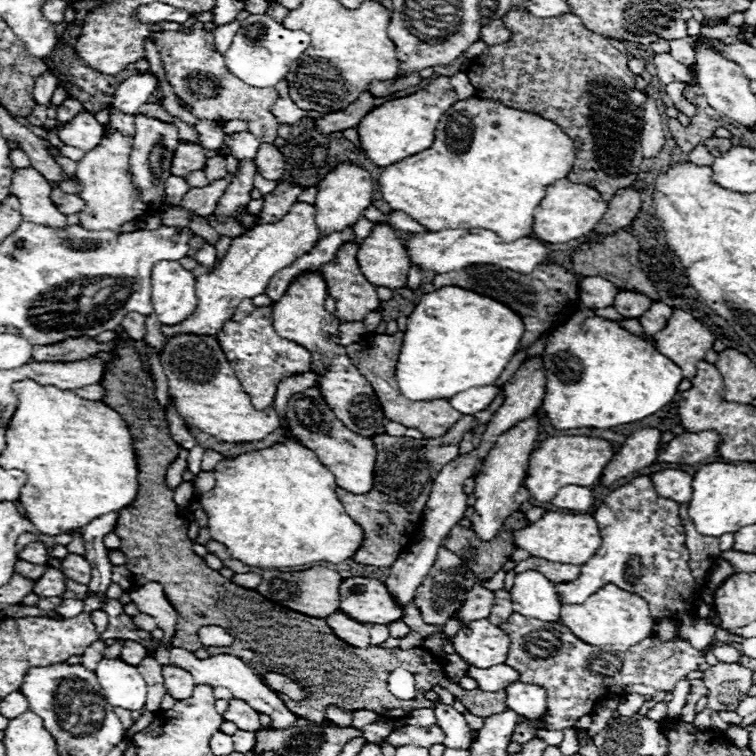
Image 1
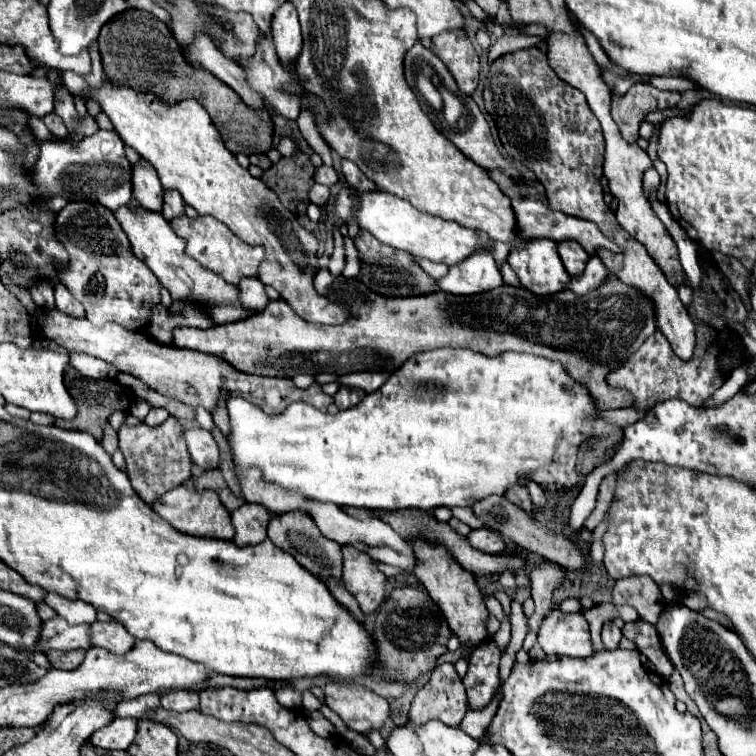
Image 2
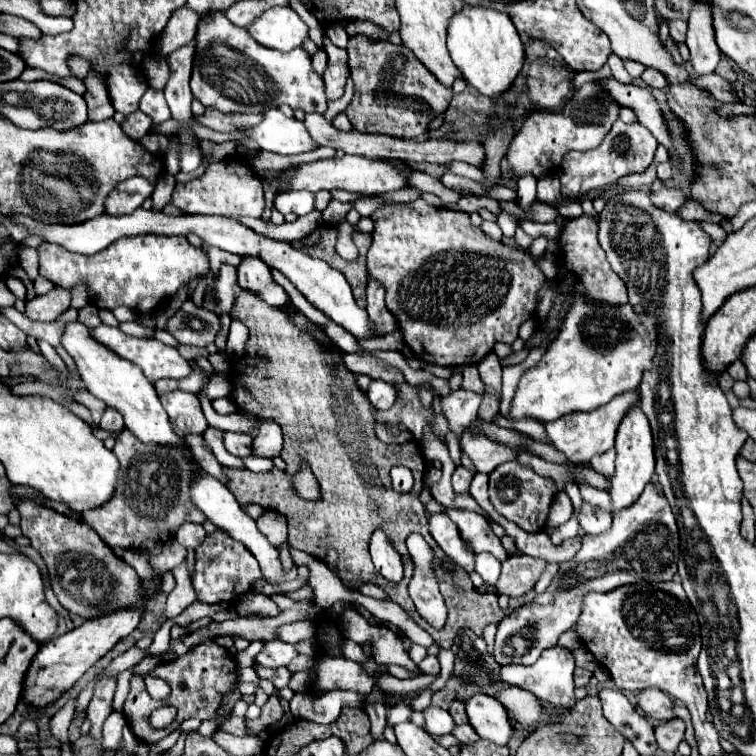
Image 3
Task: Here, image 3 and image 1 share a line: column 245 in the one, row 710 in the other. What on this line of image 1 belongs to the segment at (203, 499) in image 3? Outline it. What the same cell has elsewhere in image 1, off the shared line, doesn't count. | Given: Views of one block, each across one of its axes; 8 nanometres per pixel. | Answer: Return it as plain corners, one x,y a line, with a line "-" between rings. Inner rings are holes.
514,682
506,686
506,708
518,716
538,720
546,712
546,692
540,686

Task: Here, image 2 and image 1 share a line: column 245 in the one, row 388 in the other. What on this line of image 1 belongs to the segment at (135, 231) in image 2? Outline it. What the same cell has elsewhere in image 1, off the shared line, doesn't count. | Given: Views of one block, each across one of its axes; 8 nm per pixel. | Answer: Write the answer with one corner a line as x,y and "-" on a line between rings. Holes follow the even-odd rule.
310,386
294,394
288,400
286,418
288,418
288,428
292,430
292,434
300,440
302,446
306,446
318,456
318,460
334,474
336,484
340,488
354,494
366,494
366,490
372,488
372,472
374,472
374,460
376,460
372,438
364,438
350,432
328,408
318,386

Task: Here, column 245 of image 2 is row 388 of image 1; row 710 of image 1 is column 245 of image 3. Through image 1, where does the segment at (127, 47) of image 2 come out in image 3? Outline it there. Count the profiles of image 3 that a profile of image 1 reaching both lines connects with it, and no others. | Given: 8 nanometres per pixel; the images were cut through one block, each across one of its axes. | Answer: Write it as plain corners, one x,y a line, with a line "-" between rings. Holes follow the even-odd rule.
242,290
242,294
238,296
236,304
234,304
234,316
240,318
248,330
250,330
250,338
246,344
246,354
248,356
266,356
268,360
258,360
256,368
250,368
244,374
234,376
234,392
230,396
230,400
244,412
250,412
260,424
266,420
274,420
282,432
284,432
284,448
282,448
282,460
286,462
286,471
272,469
268,474
254,474
250,470
230,470
224,468
224,472
230,478
228,488
232,490
232,494
236,496
236,500
240,504
260,504
266,508
274,508
276,512
280,512
282,516
286,516
288,520
288,544
292,548
304,550
310,556
318,558
318,560
326,560
326,554
330,548
334,548
338,552
338,560
336,560
336,572
340,576
340,580
344,582
344,586
348,590
358,590
362,584
376,584
380,586
388,598
392,602
396,602
398,606
402,606
408,616
422,624
424,620
418,616
410,596
408,596
408,582
414,574
414,562
410,560
410,554
406,550
406,538
410,532
418,532
424,536
424,540
430,544
430,548
438,558
446,558
444,552
436,546
434,538
430,536
428,530
428,518
426,518
426,510
418,500
418,494
422,490
424,484
424,458
422,452
418,448
416,442
406,442
406,444
392,444
392,446
384,446
380,444
380,440
374,434
374,406
368,402
366,394
358,390
356,386
356,376
350,370
344,370
344,364
340,362
340,354
334,354
330,350
324,350
324,346
320,346
316,342
316,334
324,334
318,326
316,332
312,334
304,334
304,330
296,330
296,326
292,326
292,322
288,322
288,314
284,314
284,310
272,310
272,306
264,306
264,302
260,302
252,292
-
302,464
308,464
312,474
316,476
318,484
320,484
320,494
322,498
316,502
310,500
302,500
294,488
292,488
292,476
300,470
-
392,466
406,466
412,470
414,474
414,488
408,494
398,494
392,488
390,482
390,468
-
374,530
384,530
390,544
398,550
398,554
402,556
404,562
404,578
398,584
388,582
386,578
382,578
372,560
370,560
370,552
368,552
368,544
372,538

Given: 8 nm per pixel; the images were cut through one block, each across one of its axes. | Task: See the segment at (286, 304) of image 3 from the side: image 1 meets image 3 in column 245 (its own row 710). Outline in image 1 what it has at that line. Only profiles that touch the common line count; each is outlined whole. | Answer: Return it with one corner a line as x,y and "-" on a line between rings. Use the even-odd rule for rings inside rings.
162,644
156,646
156,652
154,652
154,658
160,662
160,664
166,664
166,666
178,666
178,668
184,668
186,672
194,674
194,682
196,684
208,684
208,686
224,686
232,692
234,698
240,698
240,700
246,700
254,710
262,712
262,714
268,714
272,718
272,724
274,728
288,728
296,716
284,706
284,702
274,694
270,692
266,686
262,686
260,678
236,656
232,654
218,654
218,656
210,656
206,660
198,660
192,652
188,650
182,650
182,648
176,648
176,646
168,646
164,648

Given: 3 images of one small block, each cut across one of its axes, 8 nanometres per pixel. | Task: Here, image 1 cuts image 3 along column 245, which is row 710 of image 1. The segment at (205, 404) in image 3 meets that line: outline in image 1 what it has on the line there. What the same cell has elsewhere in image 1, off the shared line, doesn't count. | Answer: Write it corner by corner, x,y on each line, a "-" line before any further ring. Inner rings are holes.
420,708
420,710
412,710
406,716
406,724
418,724
418,726
432,726
436,724
436,716
434,710
430,708

